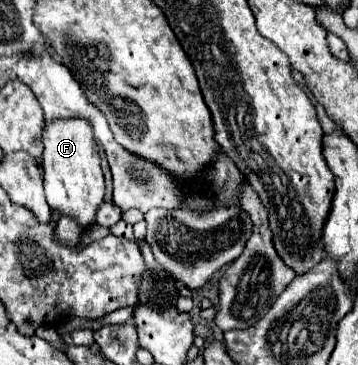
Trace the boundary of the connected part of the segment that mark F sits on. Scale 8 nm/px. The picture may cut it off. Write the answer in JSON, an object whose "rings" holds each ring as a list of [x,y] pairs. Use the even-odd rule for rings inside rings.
{"rings":[[[85,119],[47,123],[43,145],[45,151],[41,155],[41,165],[45,169],[45,195],[51,211],[73,217],[83,229],[95,225],[97,209],[105,197],[105,183],[91,125]]]}

